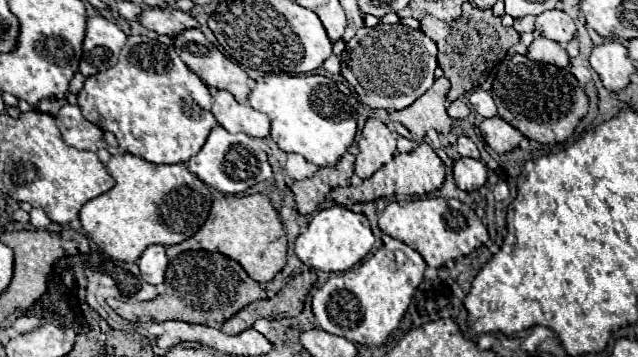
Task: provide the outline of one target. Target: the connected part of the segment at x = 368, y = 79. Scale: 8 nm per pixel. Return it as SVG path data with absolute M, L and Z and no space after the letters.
M378 25L362 27L346 43L342 59L342 77L354 87L360 101L372 109L398 111L412 105L434 83L436 43L422 31L414 31L406 25Z

